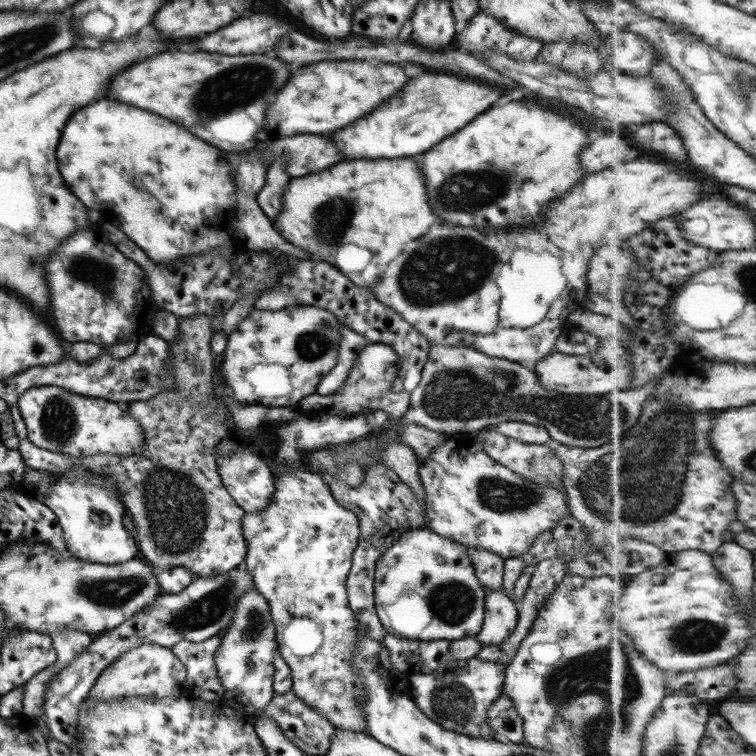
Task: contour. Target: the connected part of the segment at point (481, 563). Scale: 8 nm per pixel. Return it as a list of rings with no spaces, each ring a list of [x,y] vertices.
[[[464,546],[471,559],[475,576],[480,585],[487,590],[502,591],[503,561],[500,556],[473,546]]]

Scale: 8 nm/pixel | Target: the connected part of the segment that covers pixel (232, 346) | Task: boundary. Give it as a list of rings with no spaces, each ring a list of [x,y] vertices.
[[[261,305],[252,307],[249,314],[246,314],[245,318],[242,318],[242,322],[239,322],[235,327],[235,330],[231,331],[231,333],[227,335],[226,347],[222,352],[223,358],[221,360],[221,374],[224,378],[224,385],[230,390],[230,396],[235,400],[235,403],[241,406],[256,405],[274,409],[280,407],[294,408],[295,405],[299,403],[299,400],[301,400],[300,398],[306,397],[308,394],[311,394],[311,392],[315,393],[315,386],[317,386],[319,379],[336,365],[339,330],[341,330],[338,327],[339,325],[341,324],[338,321],[338,318],[335,318],[334,314],[331,314],[331,311],[311,305],[297,305],[277,310],[267,310],[262,308]]]

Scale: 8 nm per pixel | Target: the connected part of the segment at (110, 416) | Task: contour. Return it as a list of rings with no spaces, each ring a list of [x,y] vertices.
[[[36,386],[24,390],[17,400],[21,418],[26,426],[29,442],[37,448],[68,454],[69,456],[91,456],[96,453],[131,456],[144,447],[144,432],[141,425],[127,412],[126,405],[105,399],[86,397],[69,392],[58,386]]]

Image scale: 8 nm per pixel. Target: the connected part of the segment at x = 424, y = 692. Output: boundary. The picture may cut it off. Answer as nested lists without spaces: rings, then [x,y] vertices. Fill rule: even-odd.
[[[476,656],[443,662],[431,673],[408,674],[408,695],[429,720],[445,730],[453,730],[473,738],[499,740],[499,736],[486,723],[486,712],[488,706],[502,694],[504,668],[505,664],[483,662]]]

